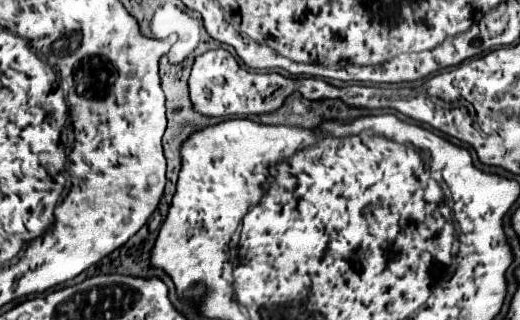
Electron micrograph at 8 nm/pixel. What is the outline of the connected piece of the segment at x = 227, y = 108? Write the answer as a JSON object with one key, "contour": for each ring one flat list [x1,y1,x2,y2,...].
{"contour":[[213,49,207,51,199,57,195,57,191,75,189,75,189,99,193,103,193,109,199,115,205,117,235,117,235,115,267,115,285,103,285,95,291,95,299,91,303,95,303,81,309,81,307,77,283,77,279,73,255,73,255,71,245,71,239,67,235,57,225,51,225,49]]}

